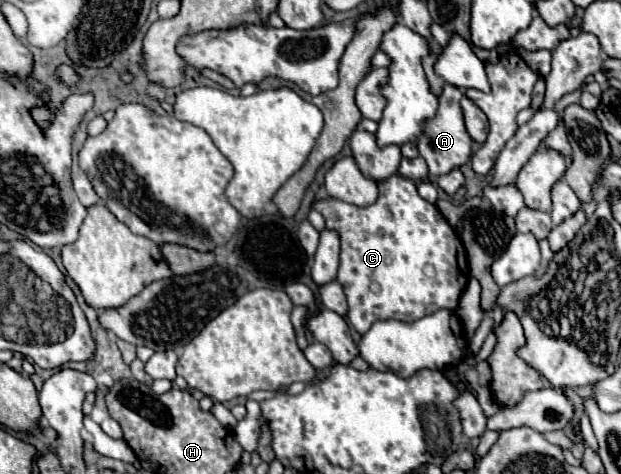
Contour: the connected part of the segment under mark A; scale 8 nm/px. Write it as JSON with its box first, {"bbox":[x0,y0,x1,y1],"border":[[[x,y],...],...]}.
{"bbox":[415,83,473,177],"border":[[[445,83],[443,93],[439,97],[439,111],[435,113],[433,119],[425,121],[425,131],[421,131],[419,139],[415,141],[419,155],[427,161],[429,171],[435,177],[449,173],[451,169],[467,163],[471,157],[471,151],[473,151],[471,149],[473,139],[465,131],[465,121],[461,115],[461,97],[463,97],[463,93],[457,91],[457,87],[449,87],[449,83]]]}

